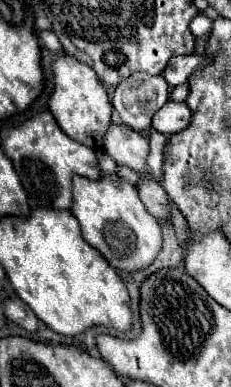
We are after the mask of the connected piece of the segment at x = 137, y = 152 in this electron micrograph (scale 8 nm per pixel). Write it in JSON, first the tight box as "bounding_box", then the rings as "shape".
{"bounding_box":[103,124,149,176],"shape":[[[109,124],[109,128],[105,130],[103,148],[117,164],[125,164],[141,176],[149,174],[145,162],[149,154],[149,146],[147,146],[147,138],[141,132],[125,124]]]}

